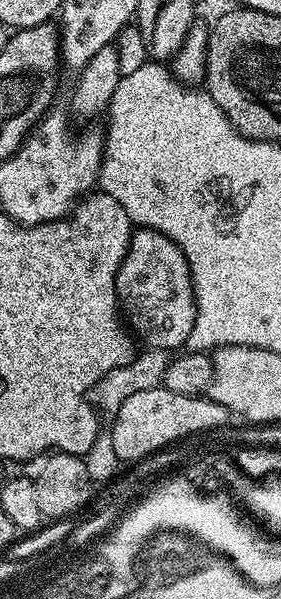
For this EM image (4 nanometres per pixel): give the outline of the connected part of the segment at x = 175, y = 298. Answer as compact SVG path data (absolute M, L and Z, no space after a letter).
M134 230L127 253L119 265L117 302L128 330L140 342L142 339L146 348L166 353L172 352L172 347L184 348L191 325L195 325L197 302L183 249L158 231Z

